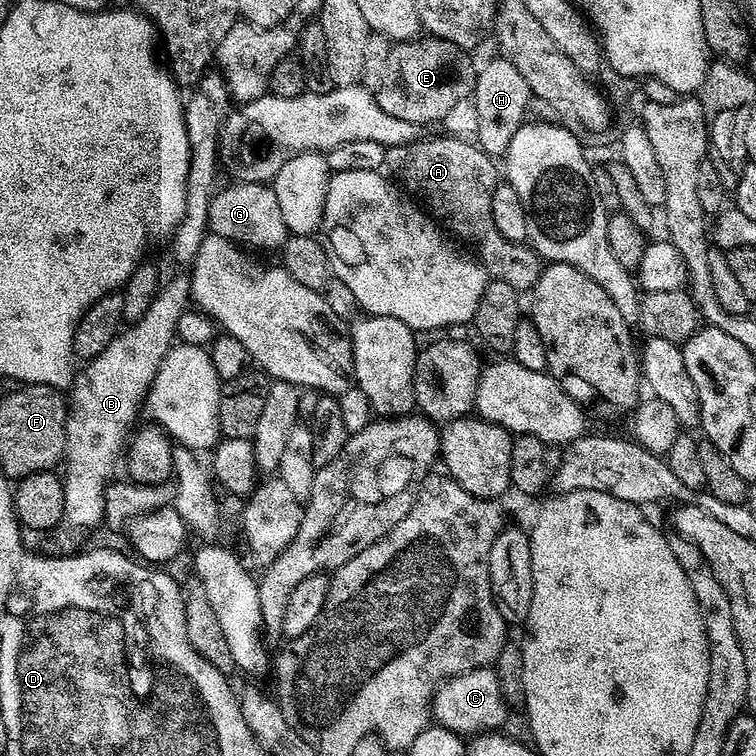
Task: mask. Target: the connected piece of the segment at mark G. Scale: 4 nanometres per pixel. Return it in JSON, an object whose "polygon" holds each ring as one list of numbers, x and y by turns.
{"polygon":[[229,183,229,188,221,187,210,202,208,226,211,235,232,240,245,249,276,248,283,249,289,238,286,218,282,218,282,209,278,206,278,198,268,184]]}

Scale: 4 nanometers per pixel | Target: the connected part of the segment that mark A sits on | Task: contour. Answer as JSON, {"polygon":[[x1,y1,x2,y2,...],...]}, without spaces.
{"polygon":[[428,134,408,145,387,149,384,162,391,179,409,197,419,201,453,237,461,236,465,245,476,247,475,255,491,279,514,286,521,294,536,285,542,267,536,249,519,240,504,238,498,226,494,226,490,198,498,183,498,164,493,157,487,156,475,143,467,144,456,136]]}

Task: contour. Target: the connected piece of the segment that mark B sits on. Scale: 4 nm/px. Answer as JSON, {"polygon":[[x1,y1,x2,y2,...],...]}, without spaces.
{"polygon":[[174,278,170,281,167,279,141,318,129,325,129,329,125,333,123,330,119,331,110,344,104,348,104,351,89,359,85,363,85,370,77,374,72,384,72,390,70,394,68,393,69,410,65,415,67,428,64,435,63,459,67,473,62,476,63,514,51,533,55,546,53,549,57,553,61,555,73,553,77,549,75,548,77,536,103,523,104,492,115,477,114,470,118,462,118,454,120,450,123,451,126,439,129,437,128,430,133,424,139,408,141,411,143,402,147,399,149,386,156,377,158,366,161,365,165,354,177,339,178,319,181,318,184,311,187,311,190,295,191,283,187,279]]}

